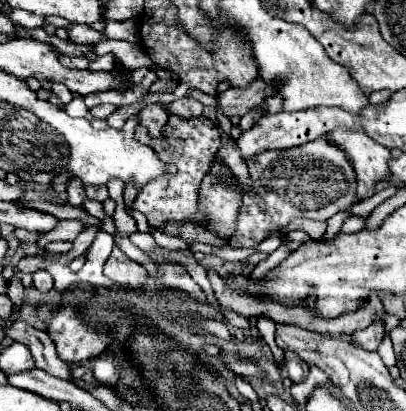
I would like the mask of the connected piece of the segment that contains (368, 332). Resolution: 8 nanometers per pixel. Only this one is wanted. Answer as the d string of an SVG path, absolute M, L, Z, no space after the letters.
M372 322L366 330L356 330L356 332L352 334L354 344L360 344L360 346L362 346L364 350L368 350L368 352L378 350L382 338L384 338L384 326L378 324L378 322Z

